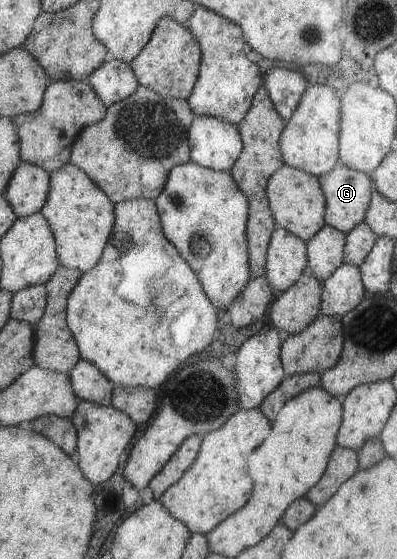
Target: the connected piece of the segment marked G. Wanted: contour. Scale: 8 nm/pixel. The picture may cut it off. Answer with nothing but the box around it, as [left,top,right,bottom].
[317,164,373,234]

